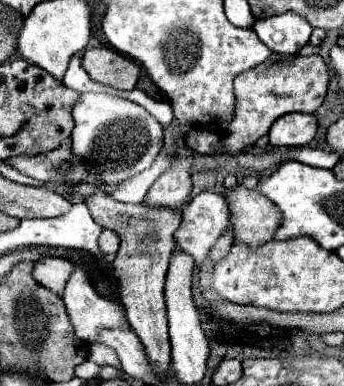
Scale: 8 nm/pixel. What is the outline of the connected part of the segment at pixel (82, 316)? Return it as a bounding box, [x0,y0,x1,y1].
[62,267,128,343]

